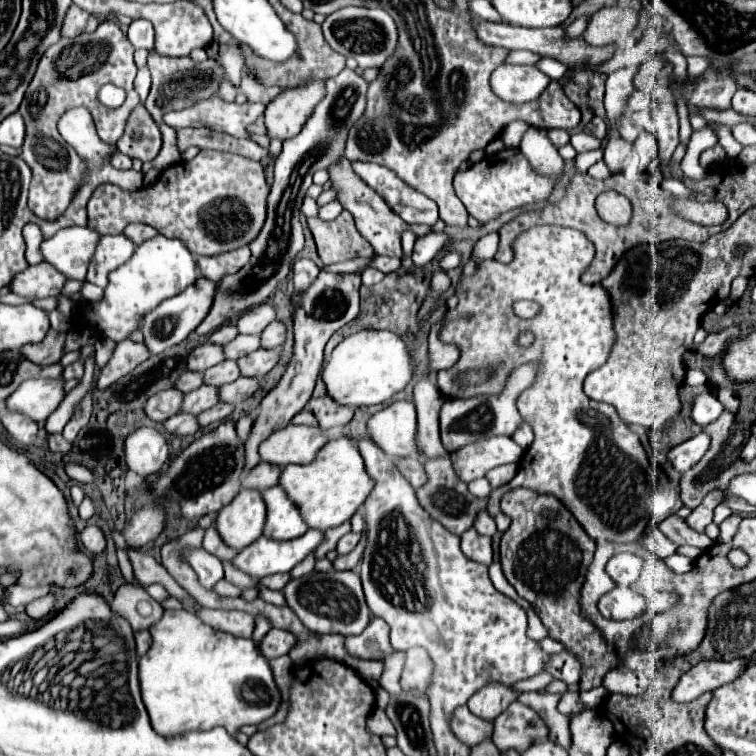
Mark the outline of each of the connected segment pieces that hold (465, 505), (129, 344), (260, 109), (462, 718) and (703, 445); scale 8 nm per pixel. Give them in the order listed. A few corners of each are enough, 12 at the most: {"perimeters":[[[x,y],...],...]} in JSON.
{"perimeters":[[[450,458],[426,462],[416,498],[458,536],[486,506],[454,476]],[[116,344],[100,372],[98,388],[108,388],[150,358],[146,344]],[[220,96],[164,116],[172,128],[210,128],[244,138],[264,104]],[[458,706],[452,734],[466,746],[492,736],[492,724]],[[700,432],[666,452],[674,470],[686,472],[704,456],[710,438]]]}

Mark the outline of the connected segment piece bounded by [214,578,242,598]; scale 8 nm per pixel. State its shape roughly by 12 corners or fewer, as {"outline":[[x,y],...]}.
{"outline":[[220,580],[214,590],[222,596],[240,596],[240,588],[228,580]]}

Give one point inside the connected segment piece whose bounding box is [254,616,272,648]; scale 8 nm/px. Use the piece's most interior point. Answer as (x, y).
(262, 625)

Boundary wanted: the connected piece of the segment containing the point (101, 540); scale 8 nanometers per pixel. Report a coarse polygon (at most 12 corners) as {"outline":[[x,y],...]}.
{"outline":[[84,526],[80,540],[88,552],[106,548],[104,532],[98,526]]}

